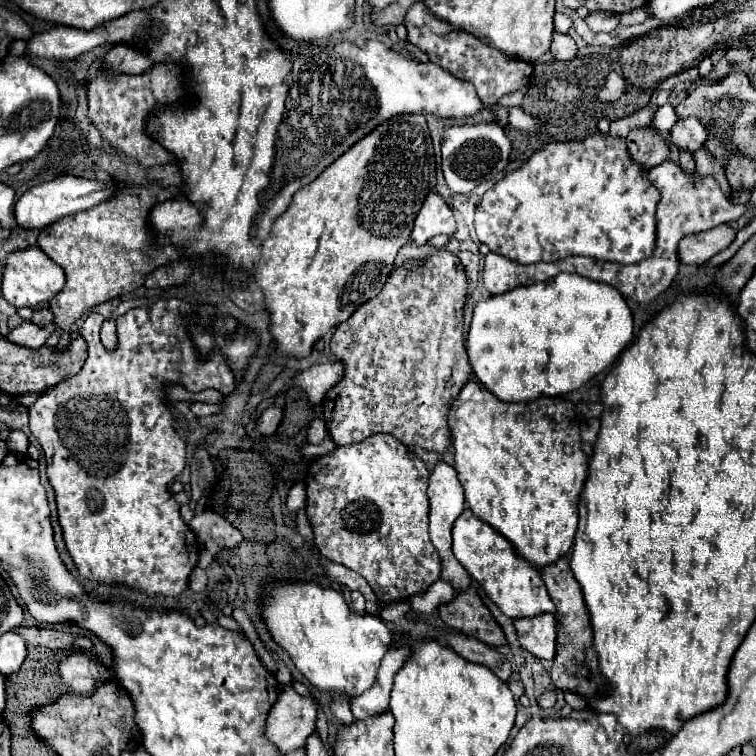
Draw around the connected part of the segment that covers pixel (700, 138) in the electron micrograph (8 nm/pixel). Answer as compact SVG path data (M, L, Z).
M695 116L679 120L671 130L671 142L677 144L679 150L695 152L705 144L705 140L707 140L707 130Z

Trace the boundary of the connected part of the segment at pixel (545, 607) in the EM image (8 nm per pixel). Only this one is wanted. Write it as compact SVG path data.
M465 510L453 526L453 554L465 566L471 578L475 578L485 594L497 604L497 608L509 618L531 618L546 612L556 615L555 604L551 602L547 588L539 572L513 552L511 542L479 520L471 510Z

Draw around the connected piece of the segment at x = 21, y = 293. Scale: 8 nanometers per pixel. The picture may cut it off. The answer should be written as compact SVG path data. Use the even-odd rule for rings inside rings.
M29 246L25 250L17 250L17 252L7 254L5 268L3 268L3 280L1 280L1 294L15 308L23 308L23 306L31 308L39 302L47 302L63 286L65 286L63 268L57 266L45 252L41 252L39 246Z

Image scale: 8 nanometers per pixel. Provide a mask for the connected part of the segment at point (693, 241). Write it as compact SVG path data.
M729 224L715 226L711 230L685 236L677 246L681 264L705 264L717 252L725 250L735 240L735 230Z

